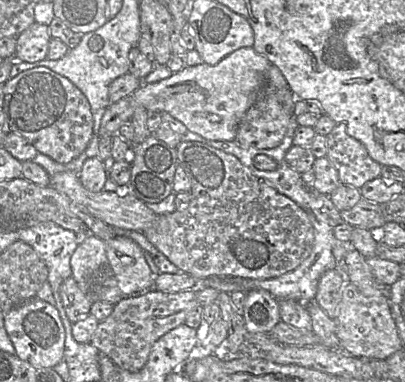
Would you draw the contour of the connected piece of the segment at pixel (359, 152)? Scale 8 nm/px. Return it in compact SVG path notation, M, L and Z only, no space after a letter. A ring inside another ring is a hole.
M336 123L326 138L326 157L336 168L340 183L359 189L381 176L381 164L371 157L360 141L347 133L344 124Z

